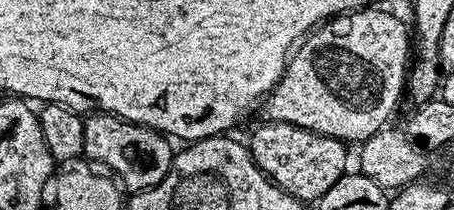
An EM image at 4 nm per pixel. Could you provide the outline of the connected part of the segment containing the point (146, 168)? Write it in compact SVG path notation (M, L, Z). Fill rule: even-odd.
M105 113L87 114L83 118L82 124L84 125L82 149L85 158L87 160L95 159L95 161L90 160L95 164L103 163L107 167L103 168L107 172L113 173L117 182L127 192L147 191L160 185L160 181L164 181L164 177L168 177L176 151L175 148L170 148L171 140L161 131L154 131L151 127L130 123L127 119L117 119L114 115Z

